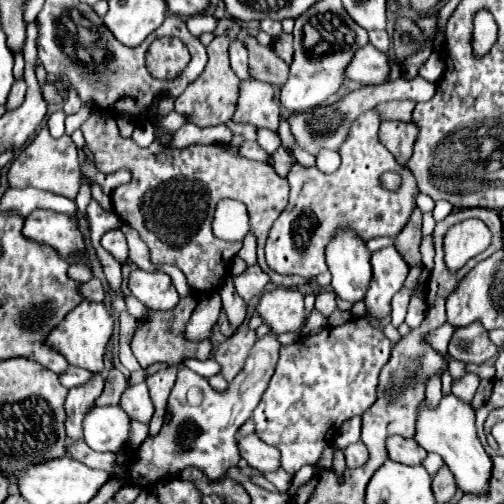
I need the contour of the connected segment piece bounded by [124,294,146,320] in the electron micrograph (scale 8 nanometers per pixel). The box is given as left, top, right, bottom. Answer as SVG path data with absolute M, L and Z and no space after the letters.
M128 294L128 296L124 296L124 300L126 300L126 310L138 320L138 318L142 318L144 316L144 312L146 312L146 306L144 304L140 304L132 294Z

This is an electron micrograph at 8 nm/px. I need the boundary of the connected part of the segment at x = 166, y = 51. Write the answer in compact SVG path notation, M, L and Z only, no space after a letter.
M158 38L146 52L146 68L154 77L171 80L177 77L191 59L188 48L176 38Z

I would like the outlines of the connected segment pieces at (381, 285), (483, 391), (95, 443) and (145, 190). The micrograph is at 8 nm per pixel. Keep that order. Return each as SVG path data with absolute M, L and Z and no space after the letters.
M394 246L374 252L370 262L374 278L372 278L372 288L368 290L368 296L364 300L366 314L376 320L384 320L392 312L390 306L392 296L402 288L410 268Z
M481 380L476 394L471 402L474 410L480 408L485 404L491 396L492 393L492 382L490 380Z
M120 406L94 408L84 418L84 440L96 452L120 452L130 438L130 418Z
M92 112L92 116L82 124L82 132L88 144L88 150L94 154L94 166L100 172L114 172L114 170L130 170L132 180L124 186L118 186L112 192L112 204L114 204L114 212L132 228L136 228L140 232L140 238L148 244L150 248L150 260L154 264L174 264L178 266L192 292L196 294L208 294L208 292L216 292L220 290L220 286L224 284L224 280L230 276L230 268L232 268L232 260L240 250L240 242L224 242L218 240L212 234L212 218L214 218L214 208L220 200L224 198L234 198L240 202L248 202L248 214L252 216L252 224L266 224L266 228L254 228L256 236L258 236L258 260L260 260L260 268L268 272L270 280L276 286L284 286L284 288L292 288L292 286L300 286L306 284L310 280L304 280L300 276L280 276L276 274L272 268L268 268L266 258L264 258L264 244L266 244L266 236L274 224L274 220L280 216L280 212L286 208L288 204L288 180L280 178L274 170L272 164L258 164L258 162L250 162L244 160L236 154L234 148L230 146L196 146L196 148L184 148L184 150L172 150L168 146L156 146L150 144L148 148L140 148L134 140L130 138L122 138L116 126L116 118L108 116L108 112Z

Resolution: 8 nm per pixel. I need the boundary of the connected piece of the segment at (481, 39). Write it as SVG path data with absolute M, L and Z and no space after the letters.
M478 10L474 16L474 28L472 28L472 56L482 58L484 54L490 52L498 36L498 26L488 14L488 10Z

